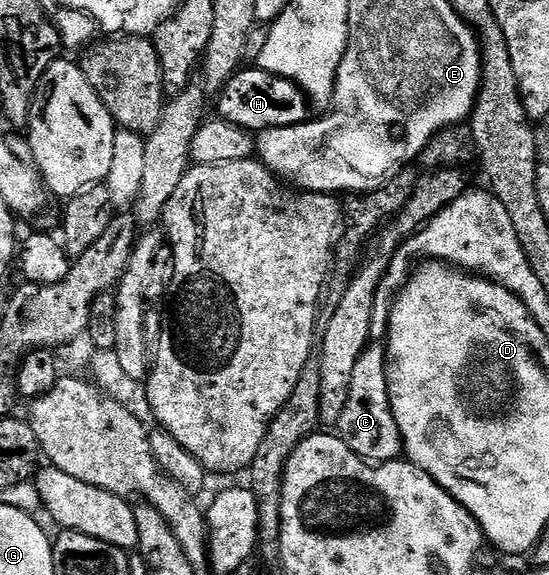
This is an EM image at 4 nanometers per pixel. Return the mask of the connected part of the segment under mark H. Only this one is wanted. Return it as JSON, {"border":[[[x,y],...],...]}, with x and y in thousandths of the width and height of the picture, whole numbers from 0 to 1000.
{"border":[[[474,122],[450,125],[421,139],[401,162],[404,167],[395,195],[408,214],[455,233],[488,233],[510,230],[515,223],[546,223],[565,207],[565,176],[539,146],[508,139]]]}

